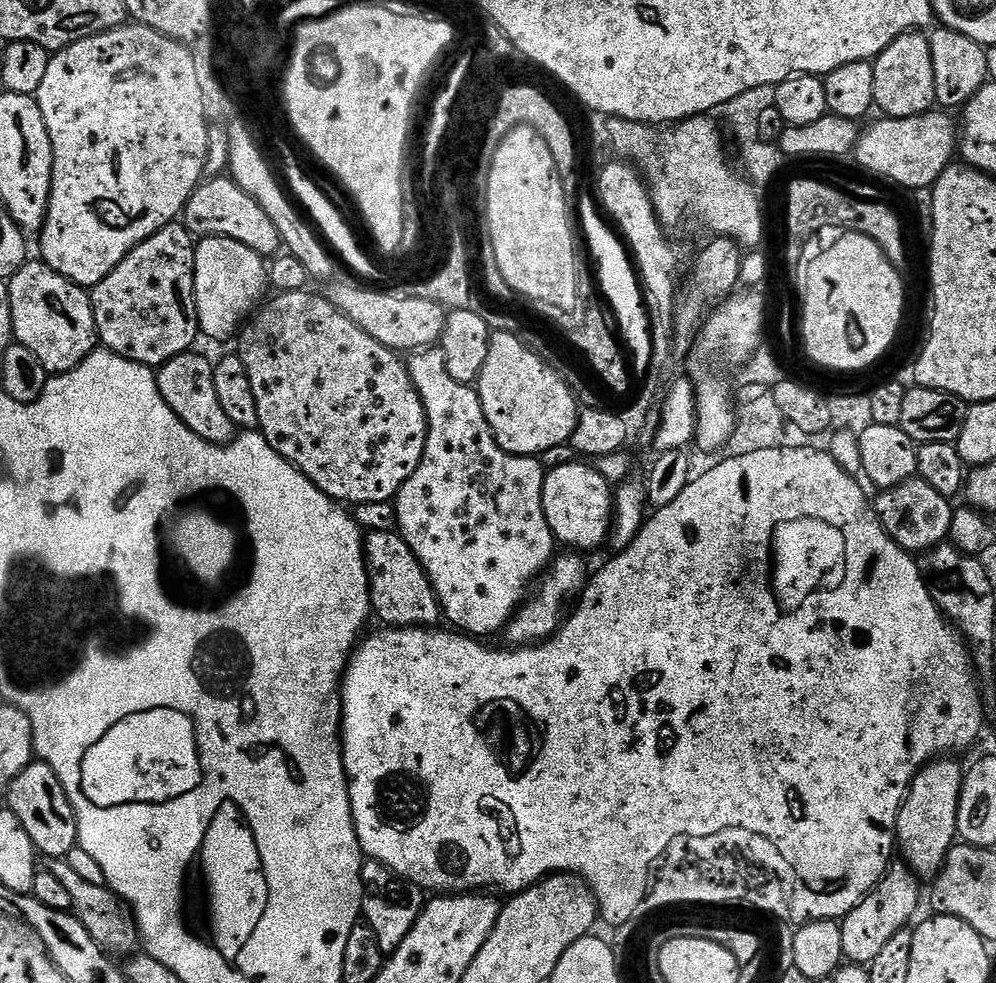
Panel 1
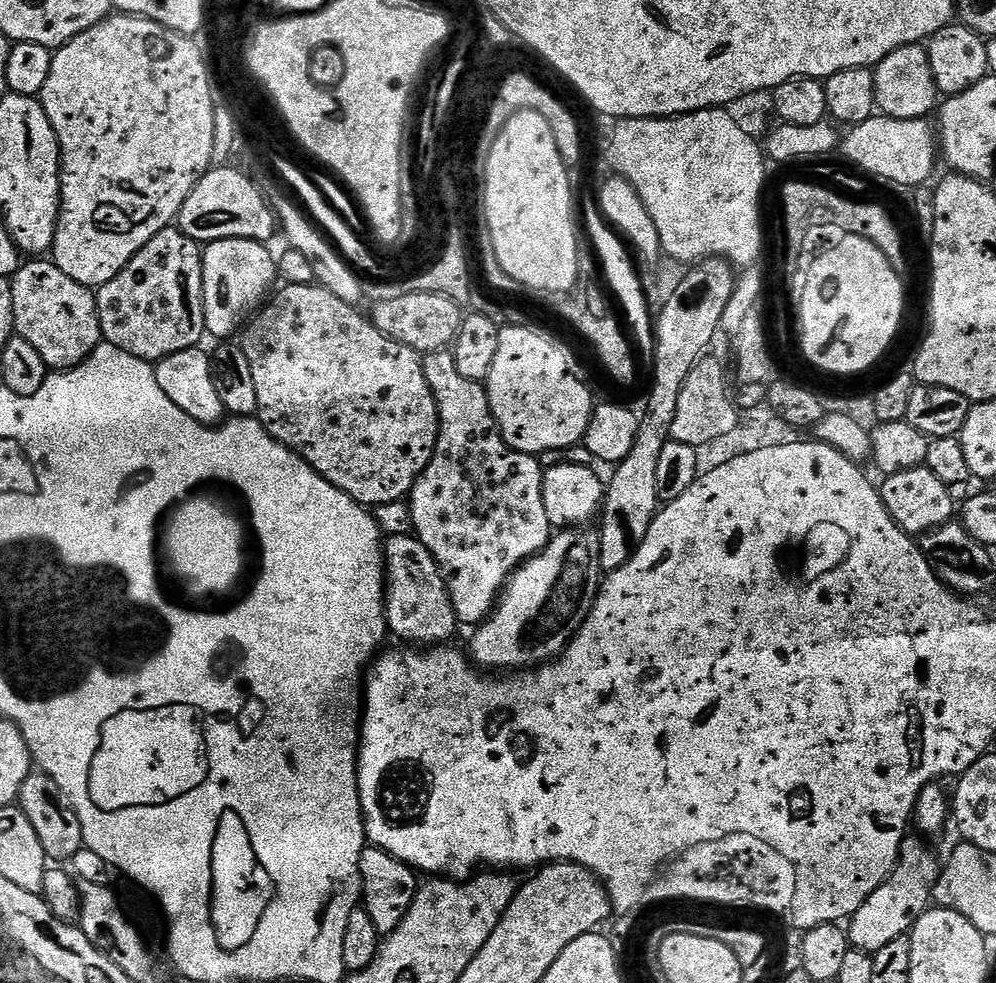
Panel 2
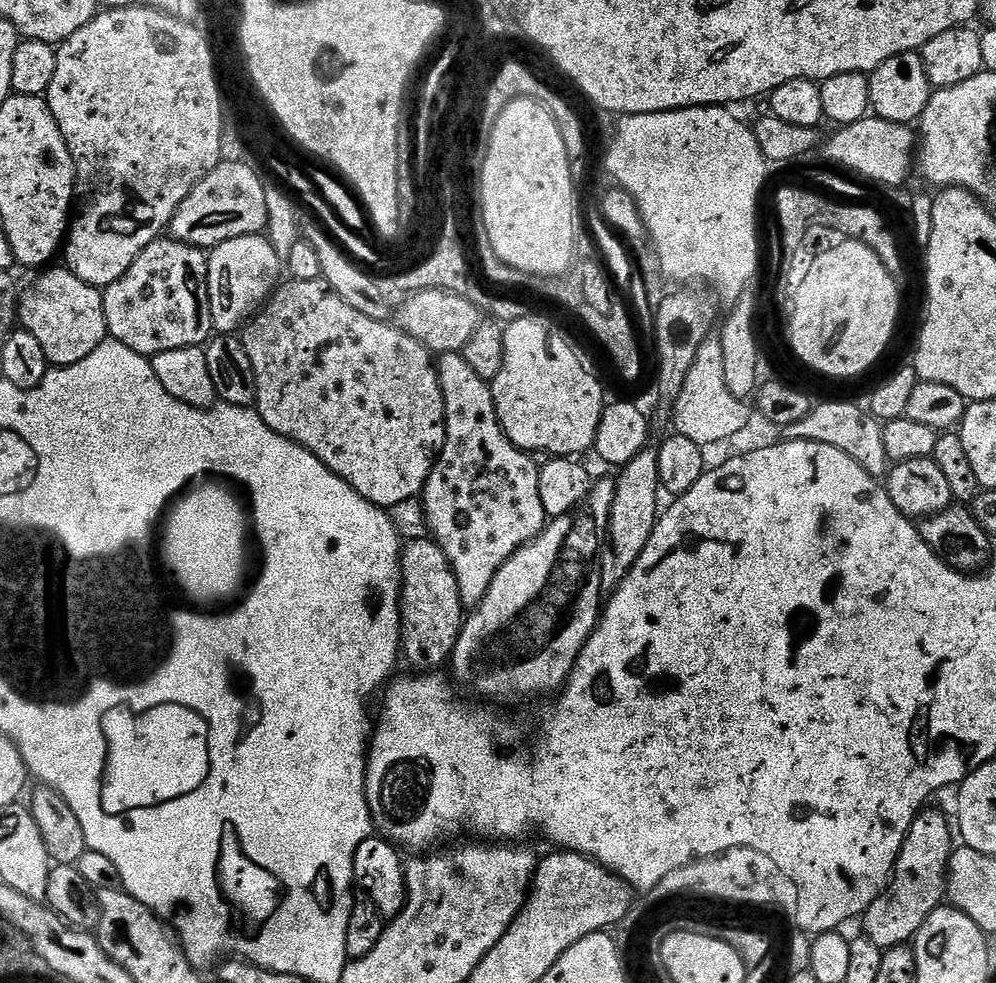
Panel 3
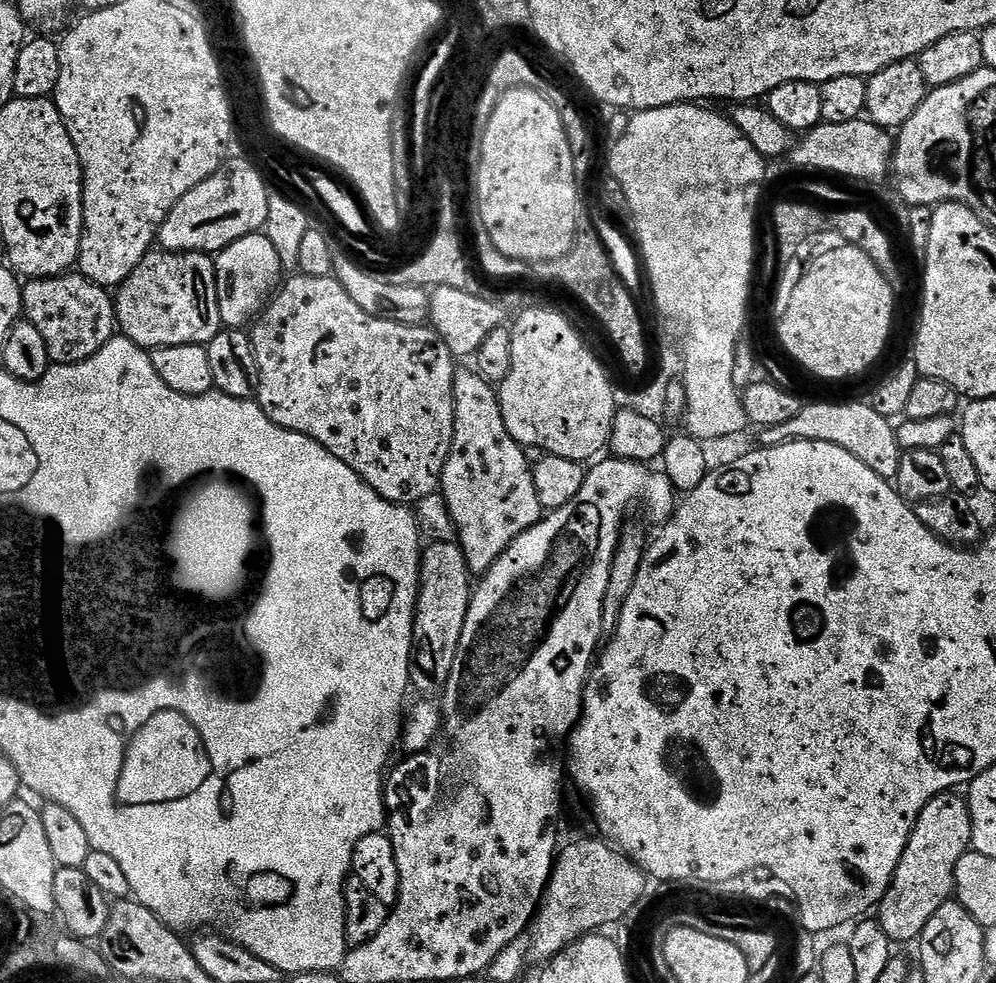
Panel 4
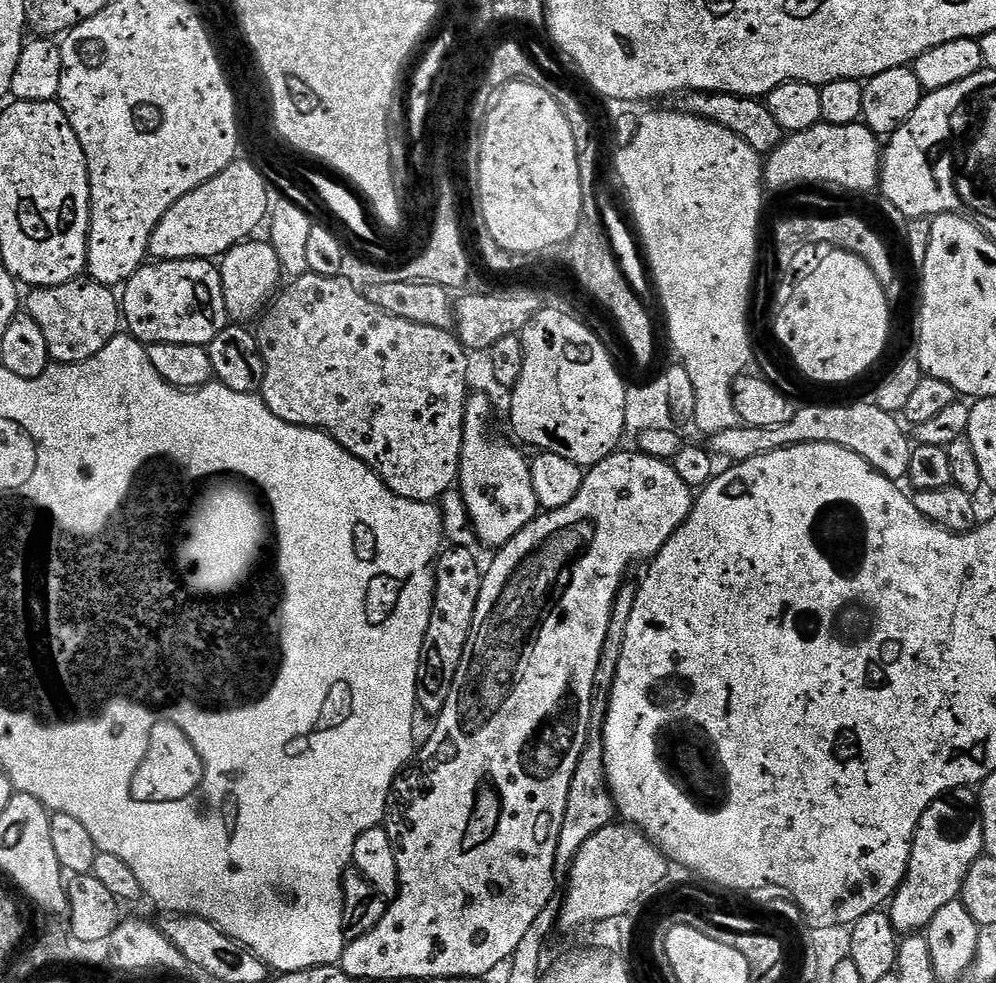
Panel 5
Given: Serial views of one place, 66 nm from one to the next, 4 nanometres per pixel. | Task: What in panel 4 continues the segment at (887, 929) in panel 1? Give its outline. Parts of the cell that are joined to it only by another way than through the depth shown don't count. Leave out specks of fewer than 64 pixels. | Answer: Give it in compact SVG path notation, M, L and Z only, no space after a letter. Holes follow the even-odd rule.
M949 790L935 796L918 814L918 822L906 842L906 850L898 862L898 870L894 874L888 893L878 905L878 919L882 930L897 945L919 941L922 930L926 930L926 922L934 918L938 909L953 899L956 890L956 871L958 860L972 846L972 823L967 799L963 795Z

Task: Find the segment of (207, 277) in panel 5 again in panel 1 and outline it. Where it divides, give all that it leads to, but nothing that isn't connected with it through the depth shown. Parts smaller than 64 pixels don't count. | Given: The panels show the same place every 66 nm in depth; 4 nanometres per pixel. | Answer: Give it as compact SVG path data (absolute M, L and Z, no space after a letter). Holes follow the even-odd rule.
M173 222L134 246L91 289L99 343L130 362L159 366L189 351L200 332L194 290L196 244L183 223Z

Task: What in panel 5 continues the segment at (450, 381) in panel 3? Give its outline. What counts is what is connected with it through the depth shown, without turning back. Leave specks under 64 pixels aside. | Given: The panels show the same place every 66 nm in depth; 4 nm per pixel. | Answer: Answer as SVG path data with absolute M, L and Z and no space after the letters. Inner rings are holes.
M473 391L466 402L466 414L462 422L458 496L472 519L475 539L479 543L481 540L491 550L499 550L503 544L510 542L510 538L514 538L514 534L536 519L541 511L534 494L534 482L530 478L532 466L529 457L524 457L519 452L521 449L509 440L503 440L492 425L491 398L484 392Z

